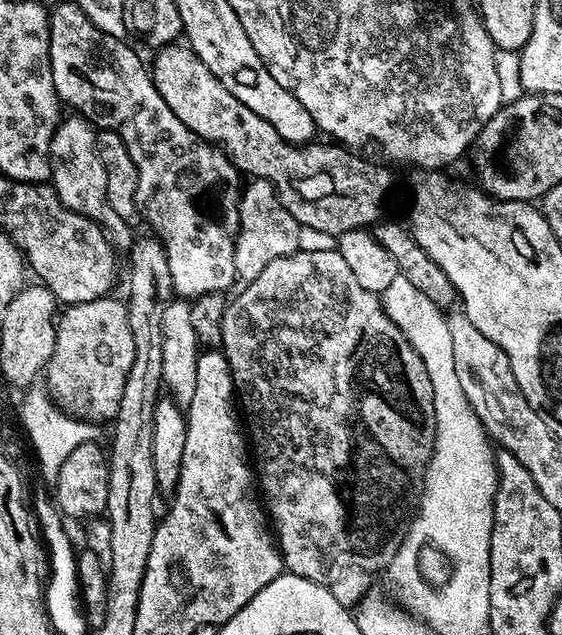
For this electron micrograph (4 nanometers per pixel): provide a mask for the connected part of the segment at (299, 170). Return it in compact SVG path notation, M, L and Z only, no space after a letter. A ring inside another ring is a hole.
M188 45L163 46L154 54L157 55L153 58L153 66L151 62L153 83L159 96L167 100L167 108L171 108L171 112L175 112L175 116L179 116L179 120L183 120L183 124L187 124L187 128L191 128L191 132L198 134L204 142L221 147L242 175L250 174L250 179L269 181L277 190L284 208L291 212L300 227L310 226L318 232L340 236L343 232L369 228L382 221L381 213L385 210L383 167L365 166L364 160L357 155L360 153L350 152L340 144L297 146L294 142L283 140L283 136L279 136L279 132L275 132L275 128L263 120L263 116L255 116L247 104L235 100L235 96L231 96L231 92L227 92L227 88L223 88L215 76L211 76L211 68L207 68L207 64L203 64L203 60L199 60L197 53L190 50Z

